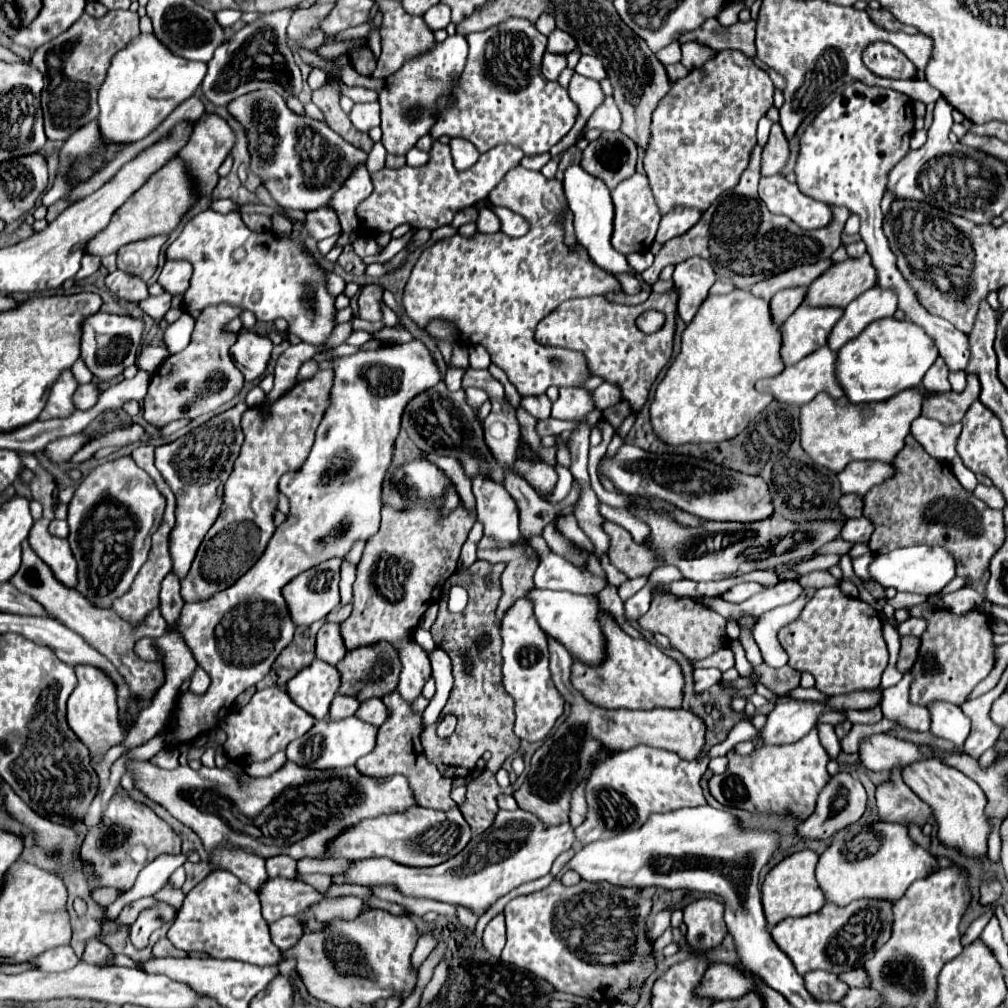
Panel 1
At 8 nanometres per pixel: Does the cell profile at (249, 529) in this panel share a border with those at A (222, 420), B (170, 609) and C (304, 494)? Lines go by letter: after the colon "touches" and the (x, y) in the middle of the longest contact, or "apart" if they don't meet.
A: touches (222, 491)
B: touches (180, 591)
C: touches (314, 434)

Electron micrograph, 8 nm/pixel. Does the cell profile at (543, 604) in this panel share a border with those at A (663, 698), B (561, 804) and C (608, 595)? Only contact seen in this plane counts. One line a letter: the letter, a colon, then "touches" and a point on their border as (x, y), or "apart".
A: touches (606, 646)
B: touches (562, 647)
C: touches (598, 603)

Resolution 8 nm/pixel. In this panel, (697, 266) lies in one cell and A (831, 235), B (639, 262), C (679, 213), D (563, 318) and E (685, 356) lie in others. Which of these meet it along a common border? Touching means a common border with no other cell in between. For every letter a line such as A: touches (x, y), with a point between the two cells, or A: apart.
A: touches (702, 259)
B: apart
C: apart
D: touches (678, 298)
E: touches (697, 309)

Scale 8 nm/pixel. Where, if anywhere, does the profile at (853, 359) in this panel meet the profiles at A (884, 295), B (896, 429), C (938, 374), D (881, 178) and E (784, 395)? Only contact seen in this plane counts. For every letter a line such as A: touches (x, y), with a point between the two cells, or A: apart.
A: touches (863, 329)
B: touches (880, 400)
C: touches (928, 371)
D: touches (926, 331)
E: touches (837, 377)

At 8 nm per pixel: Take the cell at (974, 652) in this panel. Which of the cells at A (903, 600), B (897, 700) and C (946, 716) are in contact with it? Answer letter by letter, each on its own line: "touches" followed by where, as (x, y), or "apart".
A: touches (916, 605)
B: touches (909, 693)
C: touches (943, 701)

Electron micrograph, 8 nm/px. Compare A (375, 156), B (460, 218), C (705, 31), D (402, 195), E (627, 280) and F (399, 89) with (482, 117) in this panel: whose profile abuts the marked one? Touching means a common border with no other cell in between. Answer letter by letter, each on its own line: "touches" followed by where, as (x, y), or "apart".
A: apart
B: apart
C: apart
D: touches (504, 144)
E: apart
F: touches (464, 66)

